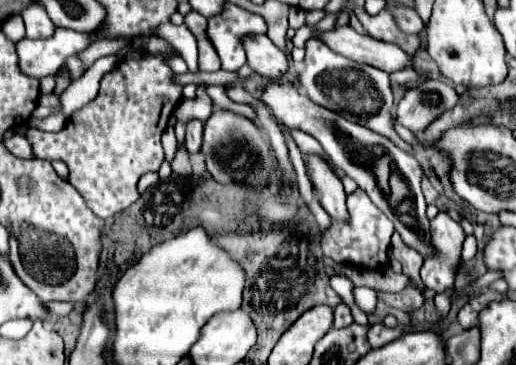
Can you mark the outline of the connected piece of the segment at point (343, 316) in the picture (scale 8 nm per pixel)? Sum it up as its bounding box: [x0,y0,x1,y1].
[333,304,353,328]

